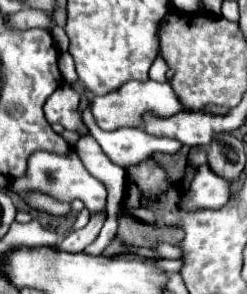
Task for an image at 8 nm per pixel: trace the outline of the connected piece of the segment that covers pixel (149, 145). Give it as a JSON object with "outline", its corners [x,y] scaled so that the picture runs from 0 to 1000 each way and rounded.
{"outline":[[[356,303],[348,310],[348,337],[356,337],[356,364],[340,371],[340,418],[356,425],[372,466],[397,480],[397,493],[413,500],[413,514],[486,568],[518,568],[518,561],[551,561],[551,548],[583,548],[599,534],[615,534],[623,520],[713,520],[737,486],[688,466],[632,466],[591,452],[583,439],[470,439],[470,446],[421,446],[389,425],[381,391],[364,384],[364,357],[381,323],[364,323]]]}

